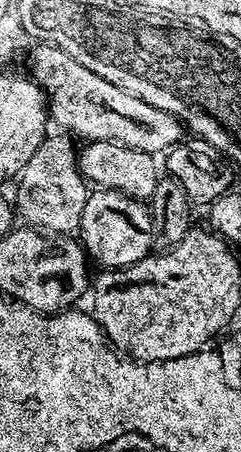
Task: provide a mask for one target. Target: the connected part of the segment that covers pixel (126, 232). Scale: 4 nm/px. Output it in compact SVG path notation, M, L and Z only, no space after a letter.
M94 189L86 196L84 213L80 224L80 241L87 252L90 251L102 262L103 268L126 267L151 254L152 248L146 244L146 235L152 230L151 224L133 223L125 211L131 200L114 189Z

